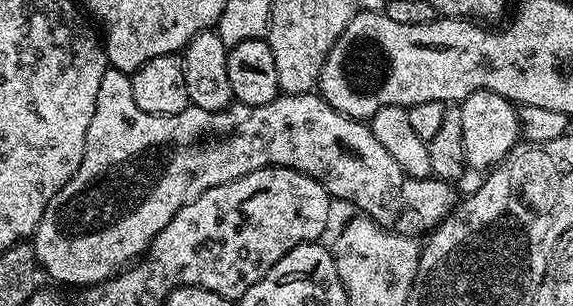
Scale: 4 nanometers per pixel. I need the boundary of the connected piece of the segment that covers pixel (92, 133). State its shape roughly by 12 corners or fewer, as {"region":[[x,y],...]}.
{"region":[[107,67],[84,158],[32,237],[98,284],[176,210],[300,170],[401,236],[455,185],[417,180],[313,91],[157,116]]}

